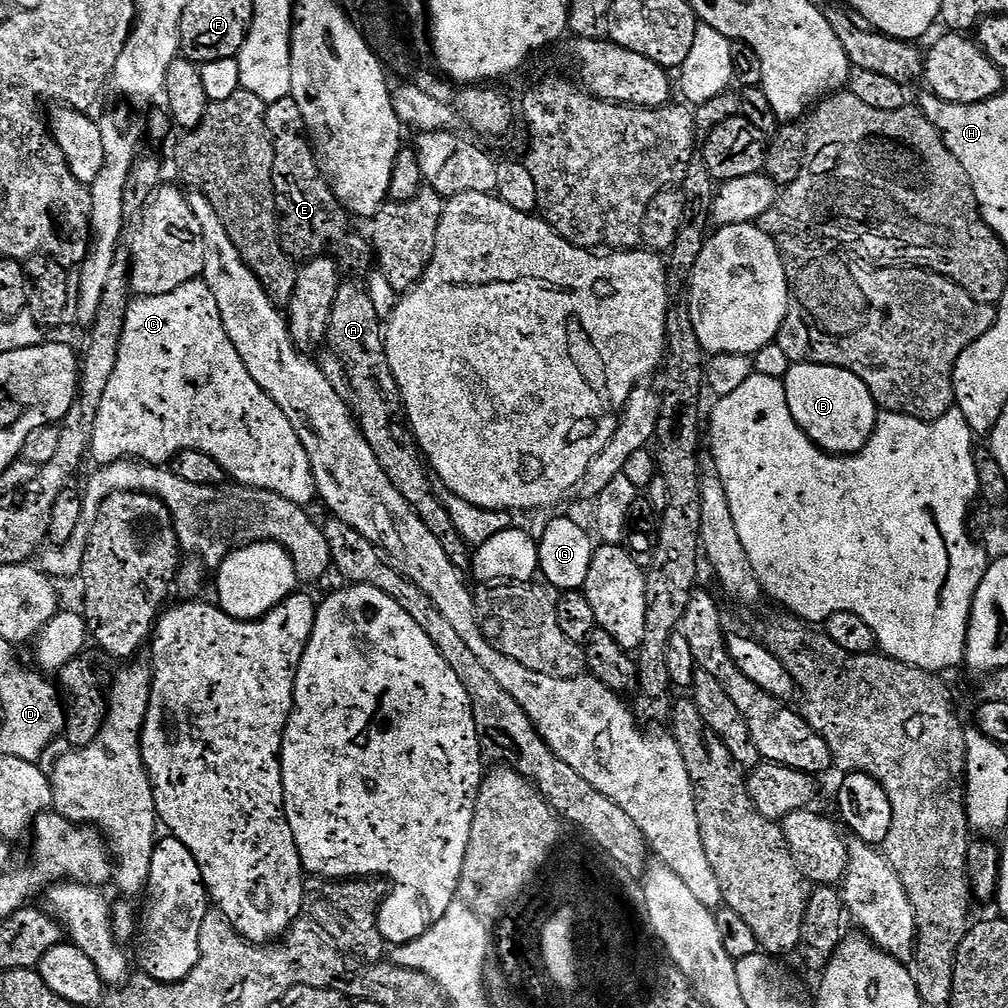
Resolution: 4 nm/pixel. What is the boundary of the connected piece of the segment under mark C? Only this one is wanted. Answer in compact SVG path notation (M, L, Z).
M203 278L186 282L186 286L178 286L178 290L170 290L170 294L136 296L131 299L118 346L117 366L114 367L114 374L107 383L106 392L102 396L101 406L98 408L94 422L90 456L91 459L96 459L97 465L113 464L119 460L134 460L164 466L172 461L180 451L205 452L218 462L218 466L223 468L235 483L243 484L245 488L270 490L301 506L308 506L312 499L314 501L317 499L316 479L312 473L310 458L306 454L294 426L290 426L290 418L286 418L286 414L282 414L280 407L265 394L262 386L258 386L258 382L254 382L254 378L250 378L250 370L246 370L242 358L238 358L238 350L234 350L234 342L230 342L230 338L226 334L226 326L222 326L222 313L218 311L218 302L214 299L214 293L210 290L210 286L206 286Z

